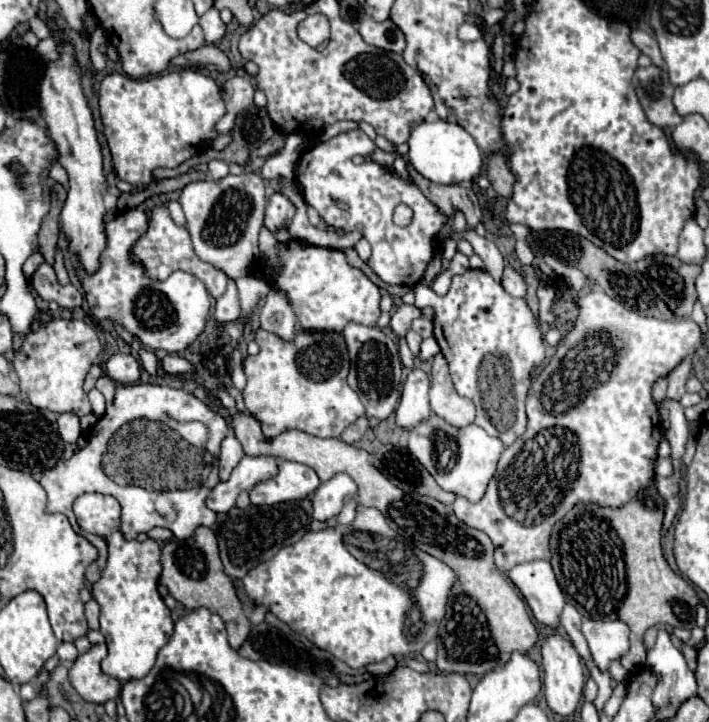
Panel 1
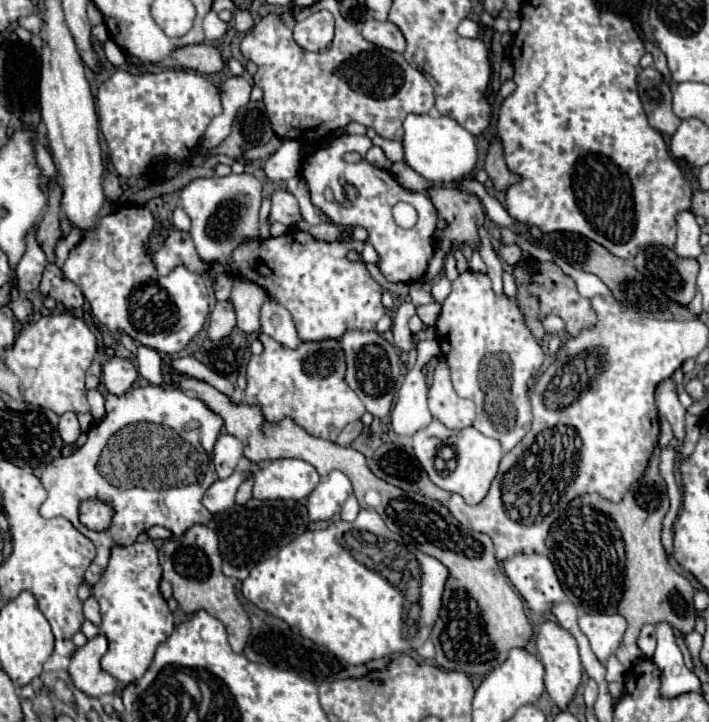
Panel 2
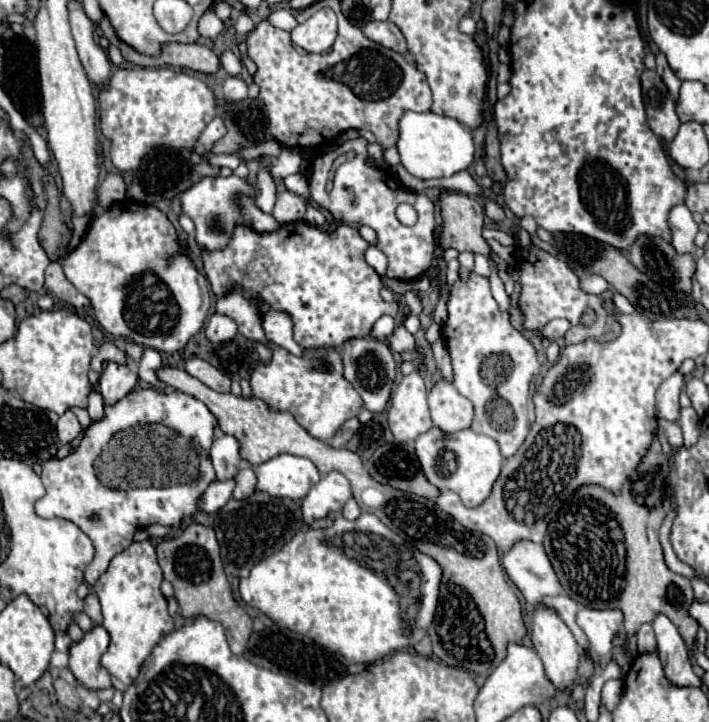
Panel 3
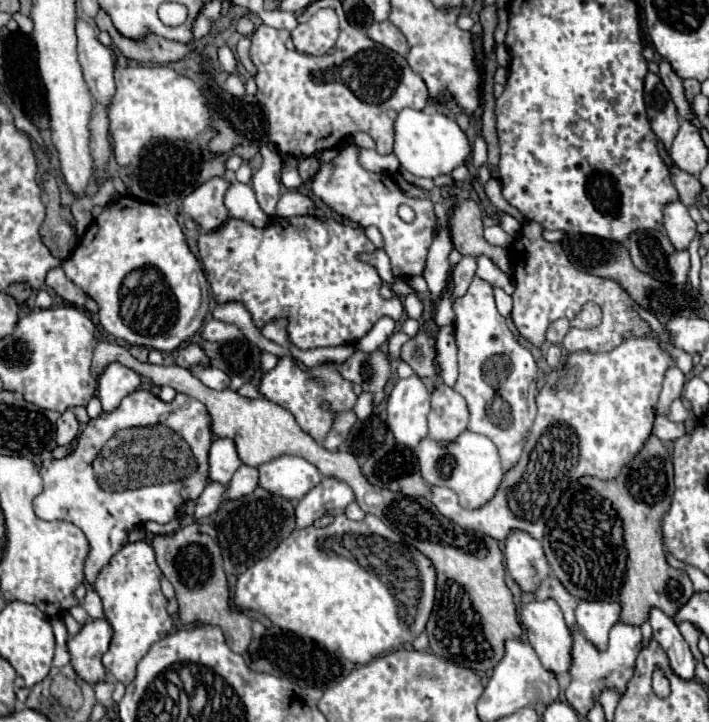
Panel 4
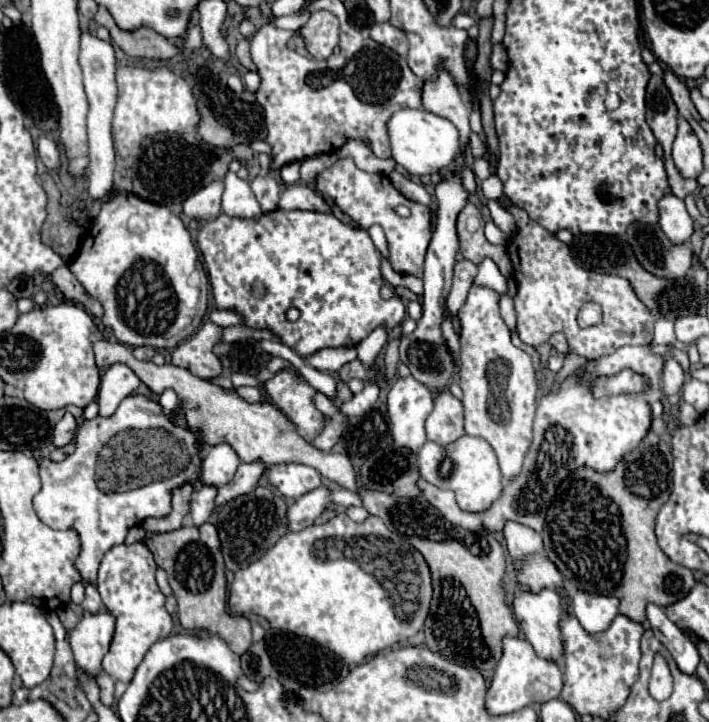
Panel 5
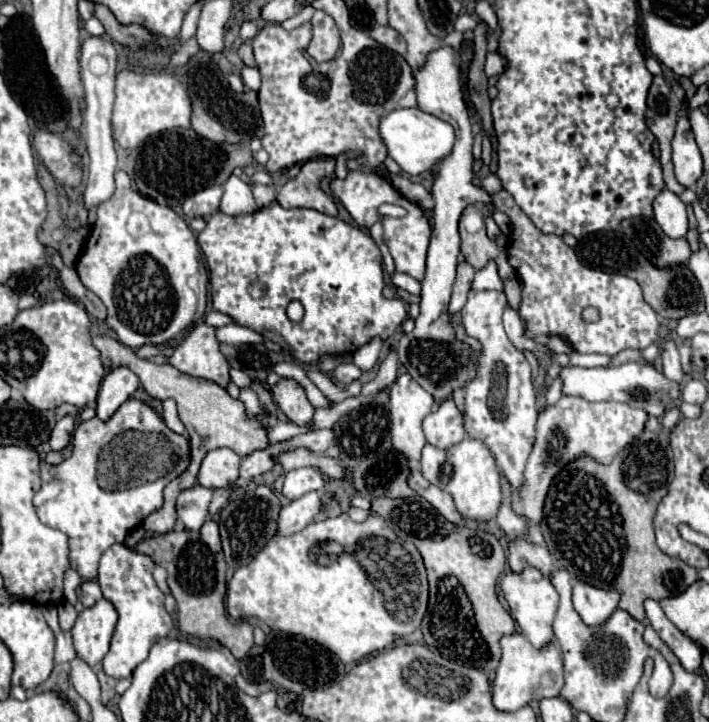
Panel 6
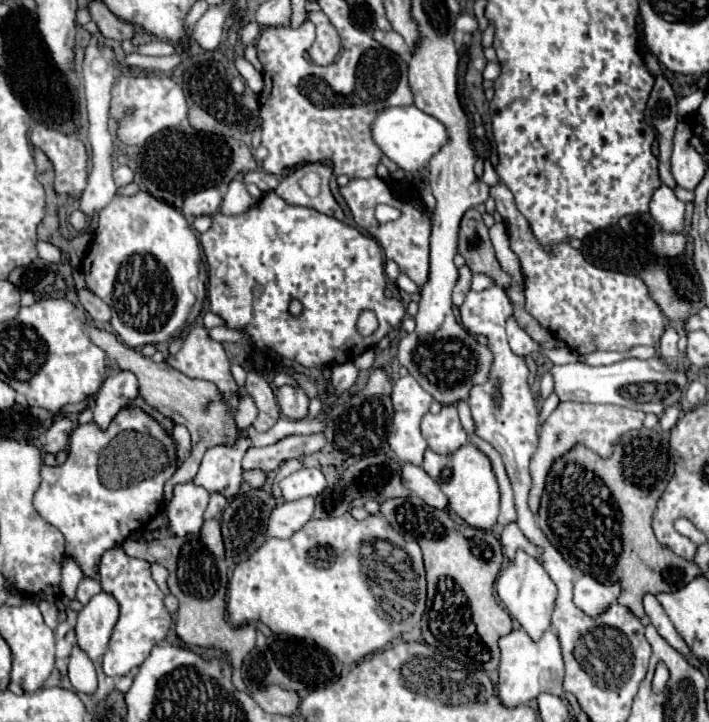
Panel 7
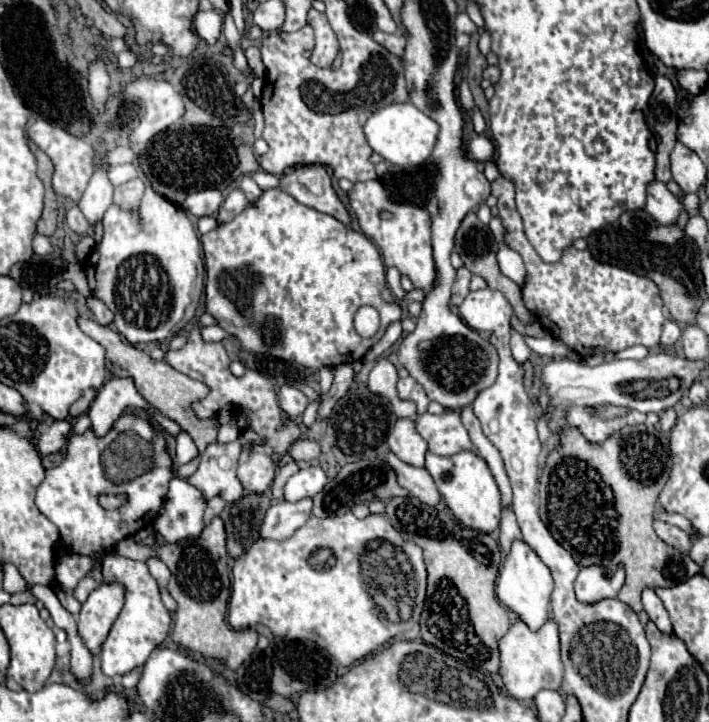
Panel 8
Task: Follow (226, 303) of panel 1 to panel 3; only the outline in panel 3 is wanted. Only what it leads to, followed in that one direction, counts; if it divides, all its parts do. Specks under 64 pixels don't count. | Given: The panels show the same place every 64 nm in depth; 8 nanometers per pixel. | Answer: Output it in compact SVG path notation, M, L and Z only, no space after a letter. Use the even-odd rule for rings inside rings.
M212 314L212 318L206 324L206 336L210 340L218 340L220 336L236 336L238 328L236 322L232 322L232 318L224 316L224 314Z

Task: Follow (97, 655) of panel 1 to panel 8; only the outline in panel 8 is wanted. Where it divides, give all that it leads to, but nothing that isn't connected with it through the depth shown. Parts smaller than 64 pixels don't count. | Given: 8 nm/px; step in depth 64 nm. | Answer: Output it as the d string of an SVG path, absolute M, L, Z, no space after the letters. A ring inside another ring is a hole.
M102 584L82 604L78 614L78 634L90 654L102 650L104 638L118 618L124 604L124 588L120 584Z

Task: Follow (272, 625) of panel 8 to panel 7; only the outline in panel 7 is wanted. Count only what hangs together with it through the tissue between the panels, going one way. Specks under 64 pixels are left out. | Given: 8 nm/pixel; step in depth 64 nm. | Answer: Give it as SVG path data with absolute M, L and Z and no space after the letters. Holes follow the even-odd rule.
M350 514L310 520L292 538L268 538L246 562L236 566L228 584L228 618L232 624L240 626L260 620L274 634L290 634L326 648L342 664L354 664L384 648L402 630L410 632L420 622L424 608L426 580L420 546L398 536L382 514L370 514L362 522Z

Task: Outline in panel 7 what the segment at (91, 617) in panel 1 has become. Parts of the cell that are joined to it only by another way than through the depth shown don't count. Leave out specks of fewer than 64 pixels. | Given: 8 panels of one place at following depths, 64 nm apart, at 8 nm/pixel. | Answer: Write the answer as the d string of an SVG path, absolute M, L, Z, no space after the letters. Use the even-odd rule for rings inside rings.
M84 578L84 580L80 582L80 586L78 586L76 600L78 600L80 604L88 604L90 598L96 596L96 594L100 594L100 592L102 592L102 588L100 588L100 582L98 582L98 580L94 580L94 578Z

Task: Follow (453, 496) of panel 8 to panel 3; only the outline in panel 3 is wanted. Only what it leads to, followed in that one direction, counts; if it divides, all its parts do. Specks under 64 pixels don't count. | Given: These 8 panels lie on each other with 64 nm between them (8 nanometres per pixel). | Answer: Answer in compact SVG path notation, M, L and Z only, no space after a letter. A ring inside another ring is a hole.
M432 426L428 432L420 434L420 438L416 438L416 456L418 456L420 466L430 484L434 484L440 490L456 492L462 498L462 502L470 508L480 506L490 496L492 484L496 482L502 462L504 462L498 442L484 434L476 434L470 428L460 430L456 434L444 434ZM444 454L452 454L454 462L438 464L438 458Z

